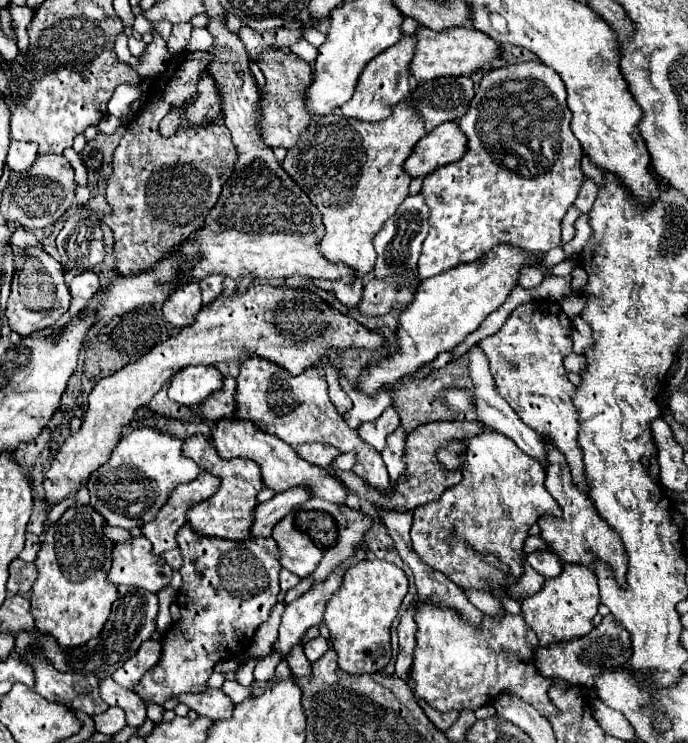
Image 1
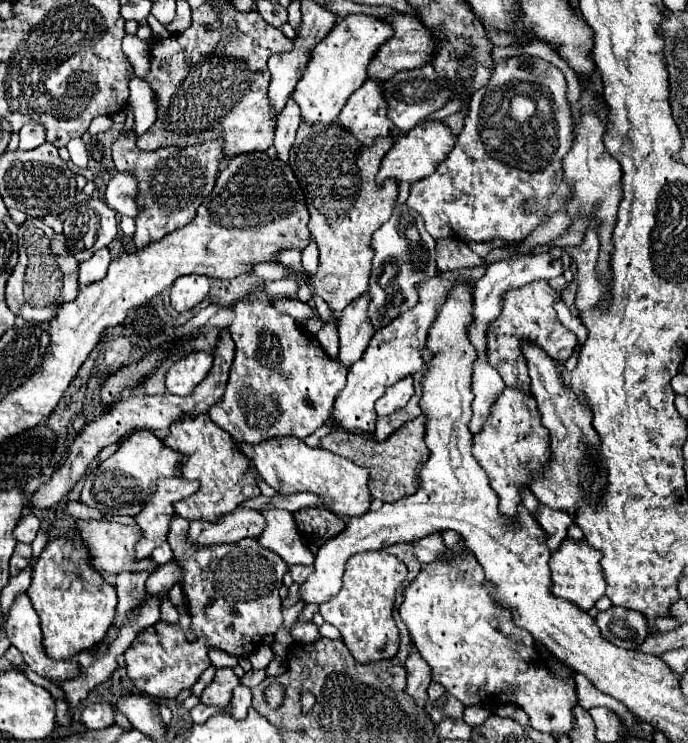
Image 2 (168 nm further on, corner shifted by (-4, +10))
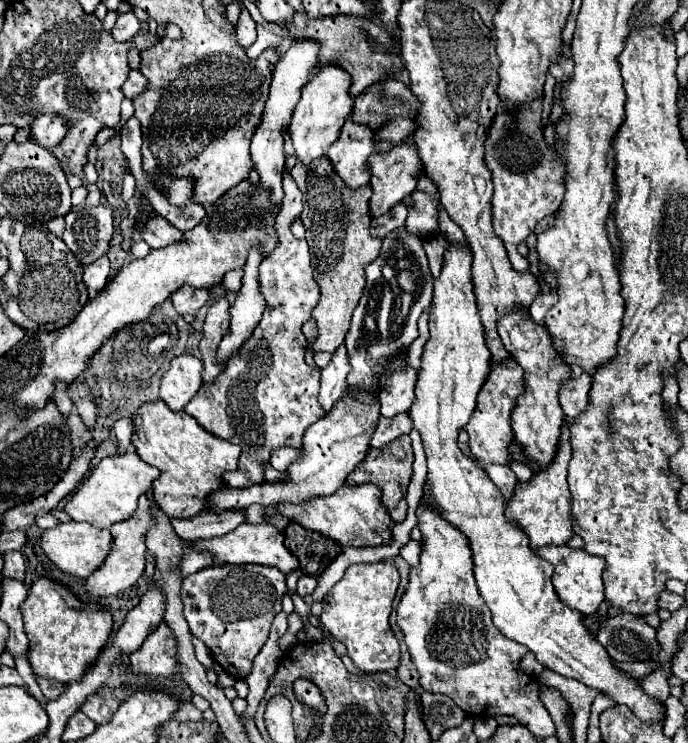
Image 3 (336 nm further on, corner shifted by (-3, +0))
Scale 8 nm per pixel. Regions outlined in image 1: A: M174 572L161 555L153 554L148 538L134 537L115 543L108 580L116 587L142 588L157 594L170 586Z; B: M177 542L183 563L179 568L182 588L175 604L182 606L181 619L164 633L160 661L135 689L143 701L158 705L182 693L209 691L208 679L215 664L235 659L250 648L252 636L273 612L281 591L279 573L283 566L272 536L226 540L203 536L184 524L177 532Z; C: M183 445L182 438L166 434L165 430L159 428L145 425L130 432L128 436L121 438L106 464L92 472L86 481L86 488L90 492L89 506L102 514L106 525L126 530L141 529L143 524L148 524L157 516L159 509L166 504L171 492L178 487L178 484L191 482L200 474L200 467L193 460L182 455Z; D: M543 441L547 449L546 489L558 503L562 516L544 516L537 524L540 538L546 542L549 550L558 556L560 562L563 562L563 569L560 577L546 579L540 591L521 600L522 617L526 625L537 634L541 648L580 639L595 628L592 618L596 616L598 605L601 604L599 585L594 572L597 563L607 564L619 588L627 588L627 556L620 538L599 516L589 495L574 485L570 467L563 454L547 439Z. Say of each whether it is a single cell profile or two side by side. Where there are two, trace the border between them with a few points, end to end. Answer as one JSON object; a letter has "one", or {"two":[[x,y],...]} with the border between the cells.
{"A":"one","B":"one","C":"one","D":{"two":[[563,564],[580,563],[593,571]]}}

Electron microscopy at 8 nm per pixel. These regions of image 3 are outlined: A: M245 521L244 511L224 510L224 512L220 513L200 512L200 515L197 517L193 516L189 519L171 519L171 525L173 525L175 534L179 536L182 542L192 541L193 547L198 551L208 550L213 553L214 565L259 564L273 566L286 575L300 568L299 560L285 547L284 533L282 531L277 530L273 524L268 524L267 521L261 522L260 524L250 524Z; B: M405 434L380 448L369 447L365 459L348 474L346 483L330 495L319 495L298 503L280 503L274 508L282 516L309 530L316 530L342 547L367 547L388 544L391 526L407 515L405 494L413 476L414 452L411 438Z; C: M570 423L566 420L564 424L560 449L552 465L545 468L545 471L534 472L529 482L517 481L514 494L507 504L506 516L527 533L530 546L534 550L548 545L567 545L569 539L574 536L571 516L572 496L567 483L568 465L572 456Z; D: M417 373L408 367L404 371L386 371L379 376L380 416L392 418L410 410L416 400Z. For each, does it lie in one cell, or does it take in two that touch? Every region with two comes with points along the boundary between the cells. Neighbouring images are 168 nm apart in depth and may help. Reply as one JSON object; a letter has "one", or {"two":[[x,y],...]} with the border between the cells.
{"A":{"two":[[244,522],[223,535],[209,539],[199,538],[192,541]]},"B":{"two":[[346,483],[374,483],[380,490],[380,499],[393,523]]},"C":"one","D":"one"}

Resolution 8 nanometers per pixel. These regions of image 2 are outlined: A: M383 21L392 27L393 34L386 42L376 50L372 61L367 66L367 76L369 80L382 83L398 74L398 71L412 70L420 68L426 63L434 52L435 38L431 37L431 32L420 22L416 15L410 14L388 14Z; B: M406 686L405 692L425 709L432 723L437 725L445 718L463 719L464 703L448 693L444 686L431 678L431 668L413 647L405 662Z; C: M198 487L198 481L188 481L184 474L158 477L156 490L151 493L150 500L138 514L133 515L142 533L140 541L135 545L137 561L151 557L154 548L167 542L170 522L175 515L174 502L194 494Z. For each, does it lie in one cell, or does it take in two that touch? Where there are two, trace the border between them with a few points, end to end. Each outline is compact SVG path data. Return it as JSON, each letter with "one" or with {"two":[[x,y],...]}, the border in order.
{"A":"one","B":{"two":[[433,681],[426,691],[425,708]]},"C":"one"}

